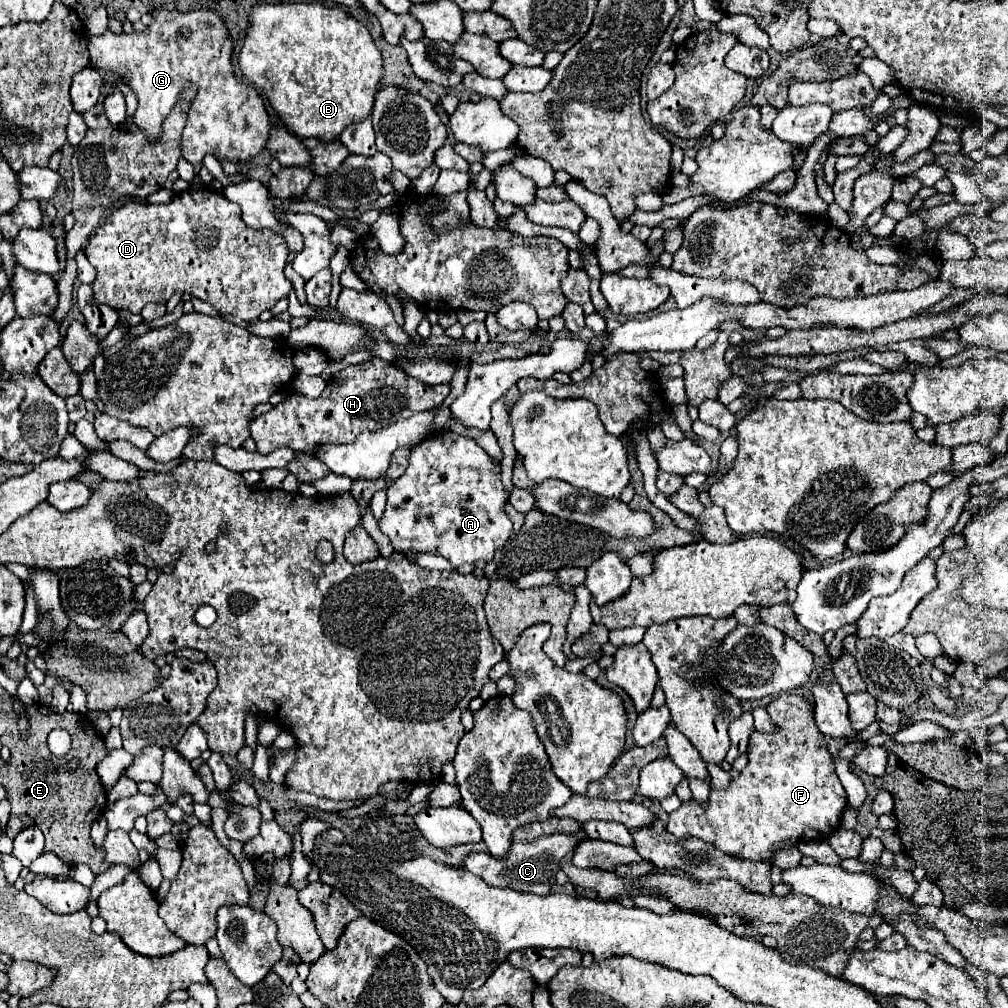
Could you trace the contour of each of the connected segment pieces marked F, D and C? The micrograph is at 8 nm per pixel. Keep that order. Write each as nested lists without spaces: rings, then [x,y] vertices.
[[[780,694],[778,698],[774,698],[768,706],[766,706],[766,710],[768,710],[768,714],[770,714],[770,720],[772,720],[772,724],[774,724],[774,732],[758,732],[758,730],[754,730],[752,732],[752,736],[750,736],[750,744],[748,744],[748,764],[746,764],[746,768],[740,772],[740,776],[738,778],[734,778],[730,784],[728,784],[728,788],[724,788],[724,790],[716,790],[716,788],[712,788],[710,790],[710,798],[708,798],[708,804],[698,804],[696,800],[688,800],[688,802],[682,802],[682,806],[678,808],[678,810],[674,810],[674,812],[670,812],[668,814],[668,824],[666,824],[666,830],[668,832],[672,832],[674,836],[696,836],[696,838],[702,838],[702,840],[706,840],[706,842],[712,842],[716,848],[720,848],[722,852],[728,852],[728,854],[734,854],[734,856],[742,856],[742,858],[746,858],[746,860],[754,860],[754,862],[772,862],[774,860],[774,856],[776,856],[776,850],[774,850],[774,846],[778,844],[778,842],[786,842],[786,840],[792,840],[792,842],[800,842],[800,840],[826,840],[838,826],[840,826],[840,820],[842,820],[842,812],[846,810],[846,804],[848,804],[848,800],[846,800],[846,790],[842,788],[842,784],[840,784],[840,778],[838,778],[838,774],[836,774],[836,766],[834,766],[834,756],[830,754],[830,750],[828,750],[828,740],[826,740],[826,736],[818,730],[818,726],[816,726],[816,720],[814,720],[814,710],[812,710],[812,706],[810,706],[810,702],[804,698],[804,696],[800,696],[800,694]]]
[[[208,186],[188,188],[186,192],[176,194],[172,202],[158,206],[150,206],[140,200],[126,202],[96,228],[96,234],[86,246],[86,258],[96,268],[96,280],[92,284],[94,300],[100,304],[140,314],[148,302],[164,304],[172,294],[190,294],[212,304],[218,312],[232,314],[244,322],[256,320],[278,300],[288,298],[292,286],[282,272],[286,256],[286,240],[280,234],[246,226],[238,204],[226,200],[222,192],[214,192]]]
[[[582,830],[578,836],[566,836],[566,834],[554,834],[546,838],[538,838],[534,842],[518,842],[510,846],[510,854],[504,858],[496,858],[490,852],[470,852],[466,860],[458,866],[458,870],[468,870],[482,878],[490,886],[500,886],[500,888],[512,888],[516,892],[532,892],[532,894],[548,894],[550,888],[554,886],[556,872],[560,866],[560,860],[586,836],[582,836]]]

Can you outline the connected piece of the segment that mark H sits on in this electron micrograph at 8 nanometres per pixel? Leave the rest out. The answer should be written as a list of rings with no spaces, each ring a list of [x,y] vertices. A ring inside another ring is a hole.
[[[374,358],[336,372],[336,382],[330,382],[318,398],[306,398],[302,394],[286,396],[280,404],[272,406],[272,410],[250,420],[250,438],[262,454],[280,446],[314,452],[322,444],[350,444],[364,430],[382,430],[420,410],[440,406],[448,392],[448,384],[424,388],[390,362]]]

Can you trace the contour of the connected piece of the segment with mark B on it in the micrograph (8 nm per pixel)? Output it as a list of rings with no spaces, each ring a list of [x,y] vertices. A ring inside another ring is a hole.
[[[288,2],[288,4],[260,4],[260,6],[254,6],[252,12],[250,12],[250,28],[246,32],[246,38],[244,38],[244,44],[242,44],[242,50],[238,54],[238,64],[240,64],[240,70],[244,74],[246,80],[250,80],[254,86],[262,88],[264,94],[268,96],[270,100],[270,106],[276,110],[276,114],[282,118],[282,122],[288,126],[288,130],[292,130],[296,136],[300,138],[320,138],[324,142],[330,142],[330,140],[336,140],[342,130],[354,122],[362,122],[370,116],[372,112],[372,104],[374,104],[374,96],[376,92],[380,90],[380,80],[382,80],[382,56],[368,32],[368,28],[364,24],[360,24],[356,18],[352,18],[350,14],[346,14],[342,8],[328,8],[324,6],[322,2]]]

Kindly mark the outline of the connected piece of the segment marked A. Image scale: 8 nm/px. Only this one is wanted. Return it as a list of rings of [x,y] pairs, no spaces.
[[[438,432],[412,448],[406,472],[388,490],[388,502],[378,526],[382,534],[390,538],[394,550],[402,554],[438,554],[444,556],[454,568],[462,564],[474,564],[478,560],[490,562],[496,550],[502,548],[512,534],[512,522],[504,510],[508,498],[510,492],[502,484],[500,462],[494,462],[494,458],[472,438],[464,438],[454,432]]]

